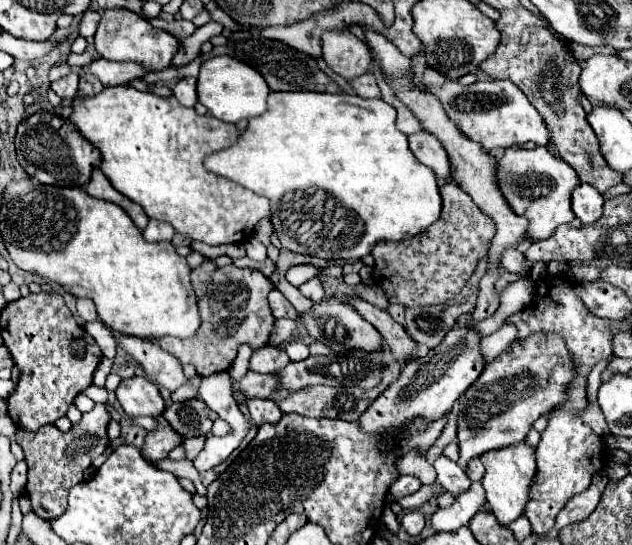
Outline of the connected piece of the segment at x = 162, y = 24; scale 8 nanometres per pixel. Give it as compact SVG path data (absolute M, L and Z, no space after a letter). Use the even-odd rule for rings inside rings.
M155 17L154 19L151 19L151 23L153 23L155 27L159 27L159 29L163 29L163 31L171 33L171 35L173 35L173 37L177 37L179 41L181 41L181 39L185 39L185 37L189 37L189 35L195 31L195 25L193 25L191 21L183 21L183 19L163 21L163 19Z

